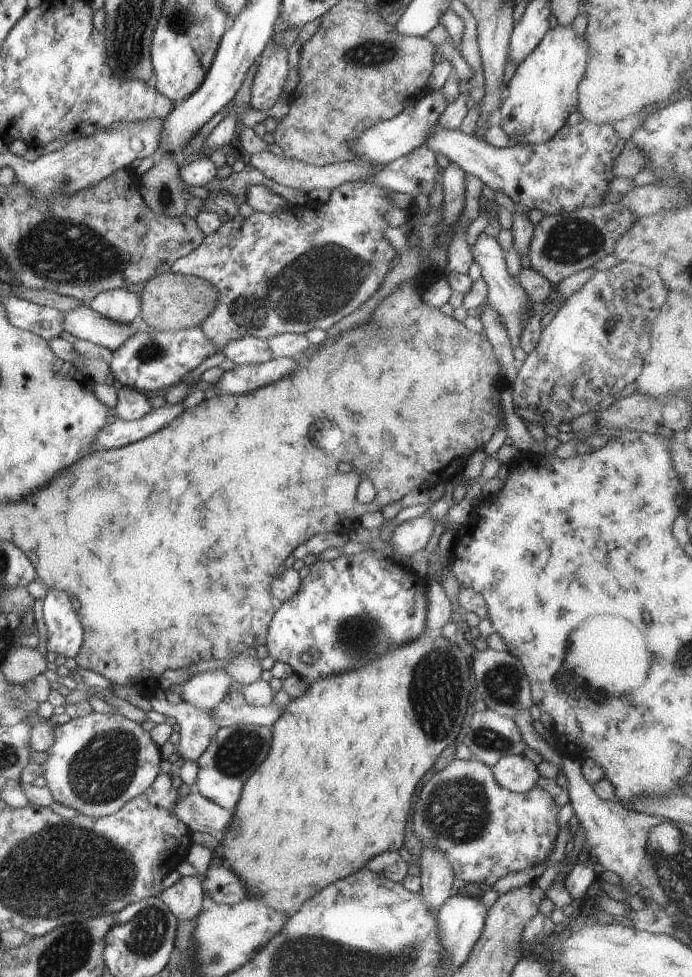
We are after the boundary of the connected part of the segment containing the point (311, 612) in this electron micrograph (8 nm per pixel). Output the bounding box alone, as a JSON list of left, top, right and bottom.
[264,549,428,683]

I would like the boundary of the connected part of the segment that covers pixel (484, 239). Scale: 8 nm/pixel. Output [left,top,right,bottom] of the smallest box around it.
[470,231,529,348]

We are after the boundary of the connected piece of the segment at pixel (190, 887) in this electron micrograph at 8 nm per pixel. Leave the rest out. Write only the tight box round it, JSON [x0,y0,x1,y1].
[159,877,204,922]

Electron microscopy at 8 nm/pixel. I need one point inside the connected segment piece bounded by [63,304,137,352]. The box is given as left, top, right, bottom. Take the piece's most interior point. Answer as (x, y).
(83, 322)

